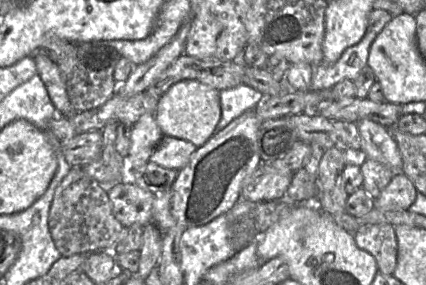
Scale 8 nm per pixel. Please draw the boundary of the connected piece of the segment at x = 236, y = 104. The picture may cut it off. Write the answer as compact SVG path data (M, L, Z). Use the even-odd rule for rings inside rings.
M245 84L220 90L221 116L215 133L224 129L244 112L254 109L264 98L263 93Z

